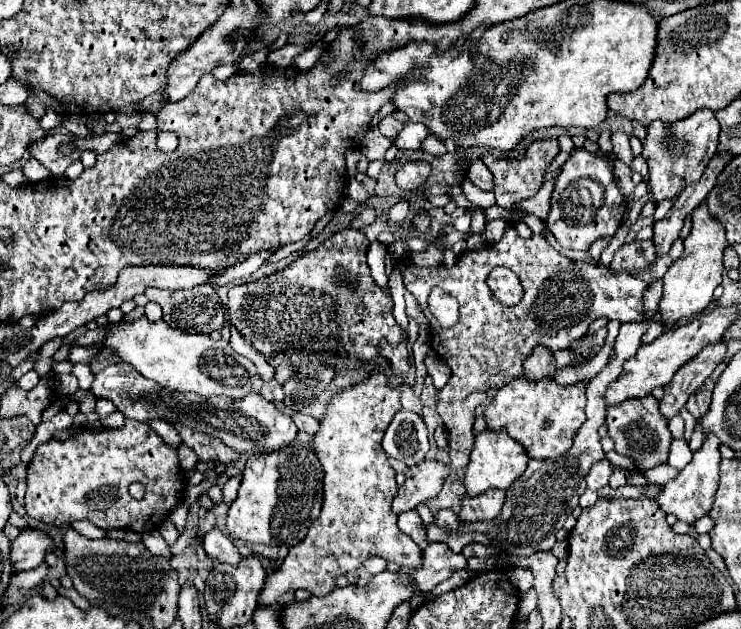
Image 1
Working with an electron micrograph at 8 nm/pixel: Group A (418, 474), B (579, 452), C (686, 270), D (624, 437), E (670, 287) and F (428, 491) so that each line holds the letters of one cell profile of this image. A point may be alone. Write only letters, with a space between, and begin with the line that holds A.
A F
B
C E
D

